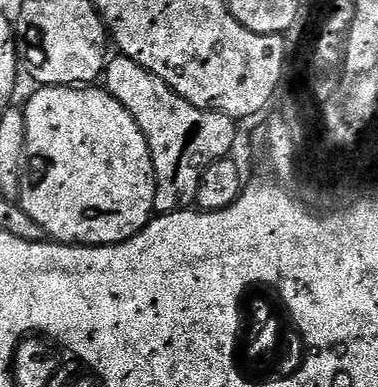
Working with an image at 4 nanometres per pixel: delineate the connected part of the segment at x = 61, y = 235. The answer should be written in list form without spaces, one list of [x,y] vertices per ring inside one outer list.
[[[91,84],[85,86],[39,86],[36,91],[36,94],[28,100],[27,106],[22,107],[25,116],[25,169],[21,174],[17,195],[19,207],[29,216],[33,216],[33,220],[37,220],[37,224],[41,224],[44,235],[48,239],[60,244],[112,246],[137,236],[146,228],[147,223],[155,214],[155,169],[149,152],[149,144],[145,140],[141,128],[137,128],[133,116],[113,95],[107,93],[106,89],[96,88]]]

